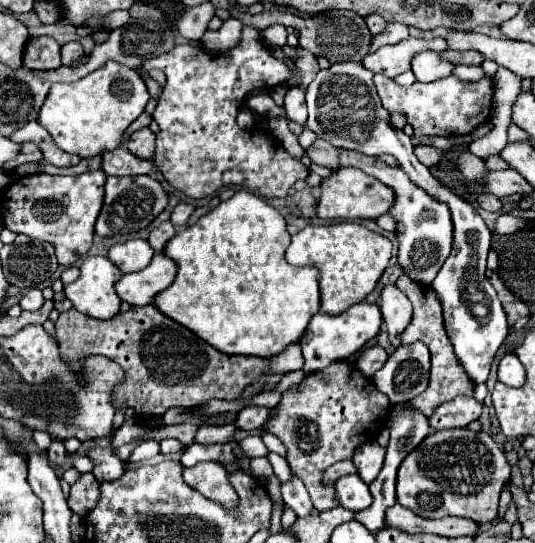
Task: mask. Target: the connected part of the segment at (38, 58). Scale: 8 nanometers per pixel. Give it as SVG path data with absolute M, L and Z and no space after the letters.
M38 37L28 45L24 53L24 65L28 69L58 69L60 45L52 37Z

